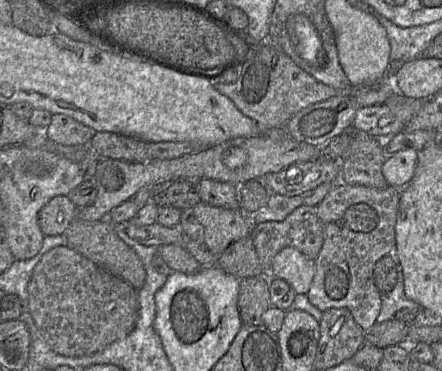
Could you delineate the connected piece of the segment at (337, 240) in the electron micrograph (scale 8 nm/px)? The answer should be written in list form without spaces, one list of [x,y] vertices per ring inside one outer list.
[[[337,182],[317,205],[324,243],[314,259],[315,274],[306,295],[321,312],[346,308],[363,331],[377,322],[382,302],[374,280],[374,267],[382,257],[395,252],[399,199],[400,189],[394,186],[380,189]]]

